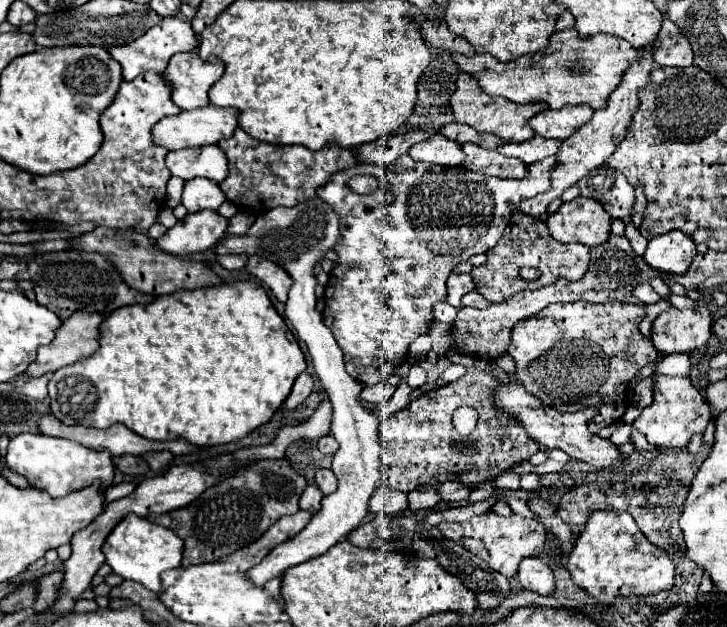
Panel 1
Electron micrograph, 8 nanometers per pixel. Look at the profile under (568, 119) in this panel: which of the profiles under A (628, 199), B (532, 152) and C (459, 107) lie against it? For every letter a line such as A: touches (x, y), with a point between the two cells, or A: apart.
A: apart
B: touches (547, 137)
C: touches (531, 117)

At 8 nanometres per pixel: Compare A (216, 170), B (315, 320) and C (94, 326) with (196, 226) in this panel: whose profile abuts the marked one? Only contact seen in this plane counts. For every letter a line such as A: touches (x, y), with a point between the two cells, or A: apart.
A: apart
B: touches (219, 239)
C: apart

